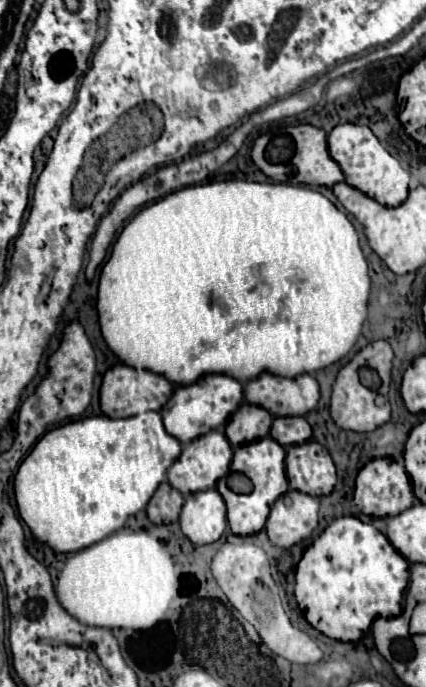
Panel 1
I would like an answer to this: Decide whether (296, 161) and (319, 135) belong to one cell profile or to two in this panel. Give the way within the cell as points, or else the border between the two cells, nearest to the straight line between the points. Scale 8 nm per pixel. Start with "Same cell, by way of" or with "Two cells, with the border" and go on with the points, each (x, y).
Same cell, by way of (313, 154)

